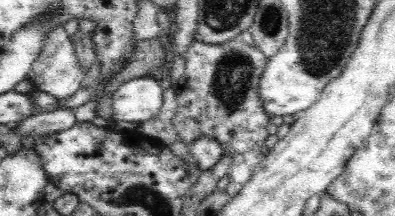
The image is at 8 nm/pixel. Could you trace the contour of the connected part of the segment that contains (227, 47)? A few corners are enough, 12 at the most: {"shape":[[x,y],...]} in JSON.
{"shape":[[194,41],[172,87],[177,135],[232,155],[234,199],[265,157],[267,58]]}

